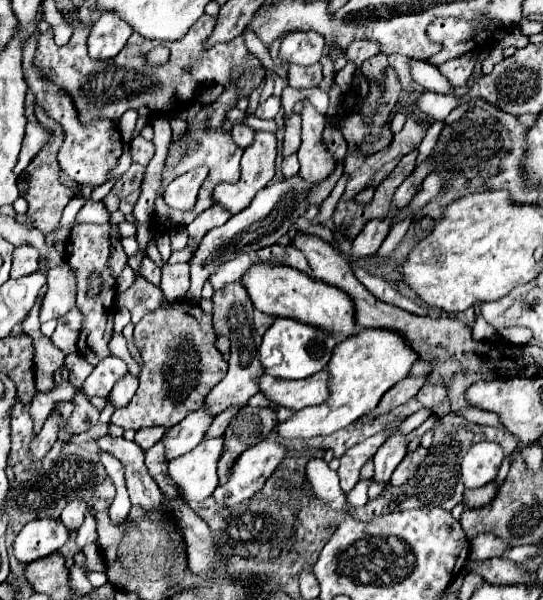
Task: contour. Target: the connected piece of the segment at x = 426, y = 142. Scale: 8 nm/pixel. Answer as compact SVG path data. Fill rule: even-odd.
M434 121L430 128L427 130L425 137L418 146L418 158L416 161L416 166L426 160L426 158L432 153L433 148L436 145L438 136L445 126L444 121Z

